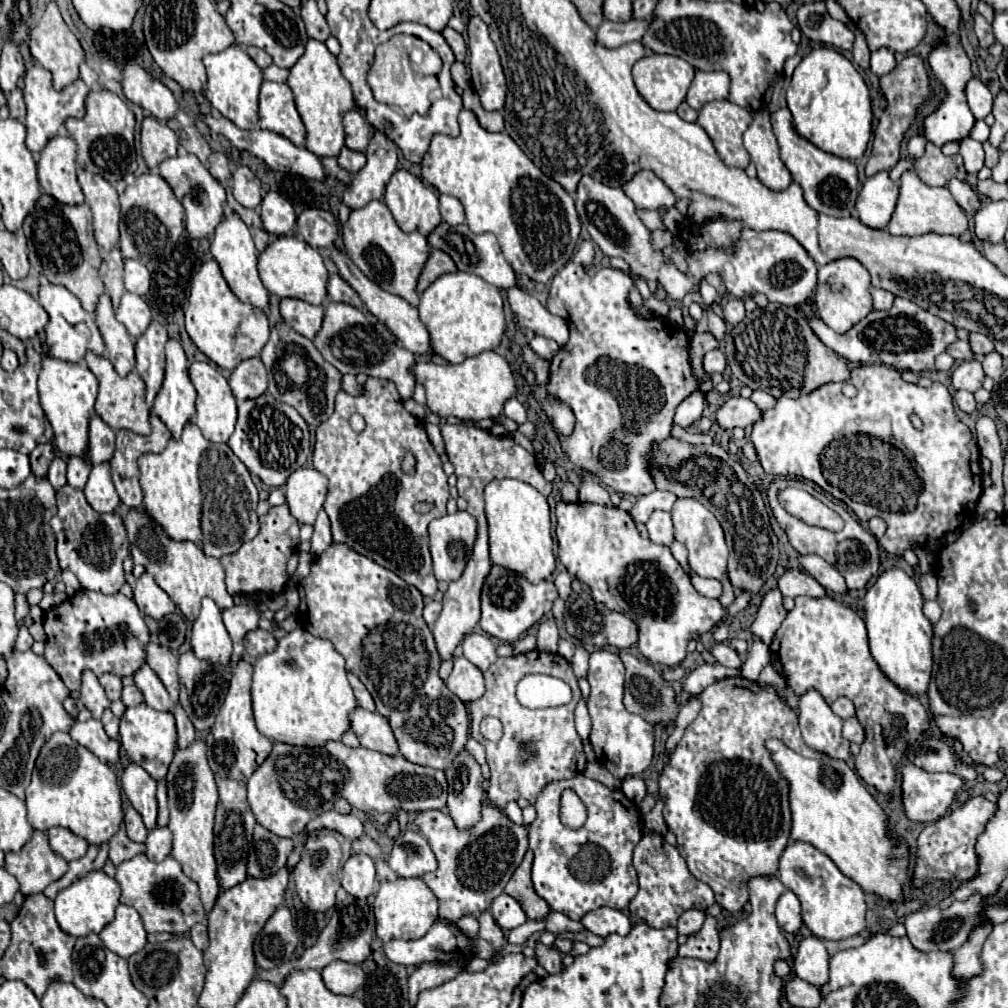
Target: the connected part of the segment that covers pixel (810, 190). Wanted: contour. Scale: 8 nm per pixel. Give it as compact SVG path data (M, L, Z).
M780 108L770 114L774 134L780 144L780 156L786 168L790 170L792 178L802 186L804 200L816 212L834 216L834 218L848 218L856 216L856 198L858 198L858 170L854 162L836 158L820 148L812 146L808 140L800 138L792 128L792 114L788 108Z

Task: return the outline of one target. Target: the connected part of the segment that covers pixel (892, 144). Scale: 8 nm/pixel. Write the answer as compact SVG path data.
M918 56L904 58L890 74L882 76L880 82L882 82L882 92L884 92L888 104L886 104L886 110L884 110L884 114L880 118L880 124L878 124L876 132L874 132L874 144L872 144L872 154L868 158L868 164L866 164L866 176L874 176L874 174L878 174L882 170L888 172L888 170L892 170L896 166L902 134L914 124L916 108L930 94L928 72L924 68L924 62Z

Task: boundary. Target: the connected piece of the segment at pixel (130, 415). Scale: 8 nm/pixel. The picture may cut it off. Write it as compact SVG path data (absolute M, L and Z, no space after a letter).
M86 354L86 364L92 370L92 374L98 378L98 398L96 398L96 414L114 430L132 430L136 434L150 434L150 408L144 400L146 386L140 380L136 372L130 372L126 378L120 378L114 370L114 366L104 358L96 354Z

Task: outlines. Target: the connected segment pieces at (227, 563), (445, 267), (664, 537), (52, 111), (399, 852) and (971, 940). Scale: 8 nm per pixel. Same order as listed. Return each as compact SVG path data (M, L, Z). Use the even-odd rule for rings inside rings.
M286 504L282 506L272 506L268 514L260 516L260 532L244 542L238 552L228 554L220 558L224 570L226 570L226 586L232 596L236 594L264 594L268 598L278 596L284 592L286 582L288 582L288 570L286 564L290 556L296 552L296 546L300 542L298 536L298 522L290 514L290 508Z
M432 250L430 252L430 258L420 274L420 282L418 282L418 292L424 292L436 278L440 278L442 274L450 274L450 272L456 272L456 264L452 262L452 258L442 252L442 250Z
M656 510L650 520L646 522L646 528L650 532L650 540L662 546L672 546L674 542L674 524L670 518L670 512Z
M32 66L30 70L26 70L24 82L26 82L24 100L26 100L26 108L28 108L26 146L30 152L42 152L44 146L48 144L48 140L52 140L54 136L60 134L60 130L68 118L84 118L84 98L88 96L90 88L82 80L78 80L72 86L64 88L62 92L56 92L52 86L52 74L48 70L44 70L42 66Z
M406 830L394 840L394 848L388 858L390 868L402 876L422 876L436 870L436 856L426 838L420 832Z
M988 920L980 922L976 928L972 928L968 940L952 952L952 958L954 958L952 976L954 978L966 982L970 978L982 974L984 966L982 966L980 954L982 954L982 946L990 932L992 932L992 922L988 922Z

